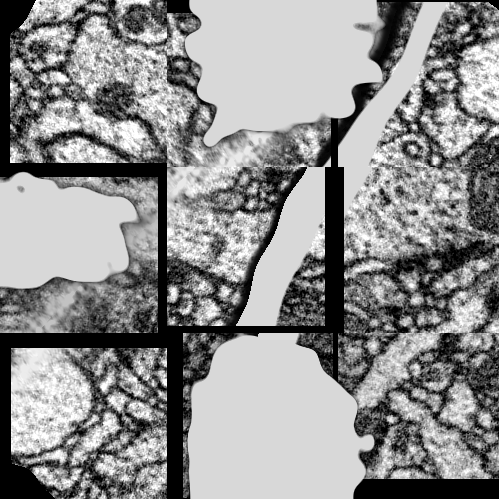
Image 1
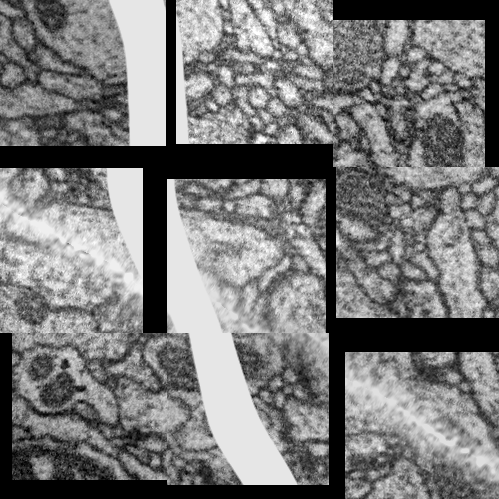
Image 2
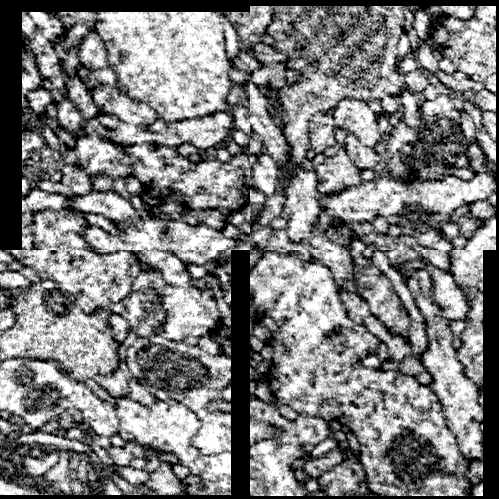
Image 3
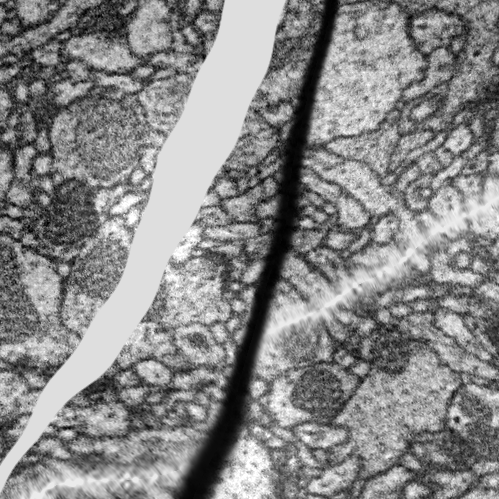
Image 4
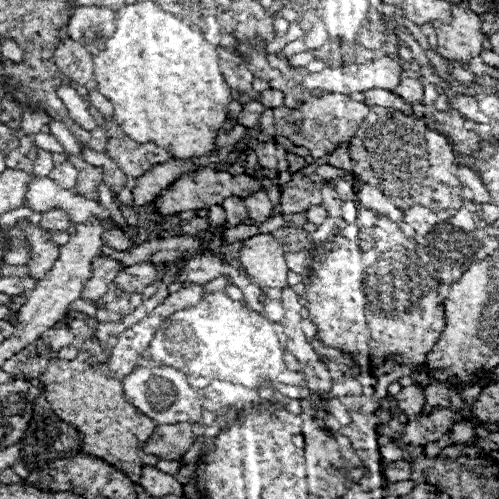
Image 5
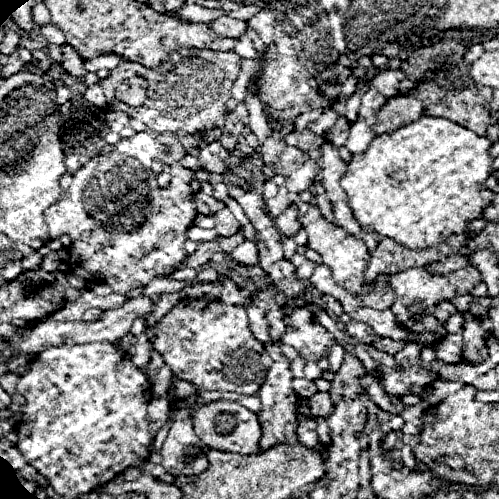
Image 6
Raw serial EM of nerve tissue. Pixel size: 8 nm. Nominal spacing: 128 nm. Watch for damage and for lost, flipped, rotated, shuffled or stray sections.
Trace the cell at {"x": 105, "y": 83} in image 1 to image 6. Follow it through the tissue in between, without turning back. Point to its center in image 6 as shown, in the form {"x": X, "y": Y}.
{"x": 242, "y": 485}

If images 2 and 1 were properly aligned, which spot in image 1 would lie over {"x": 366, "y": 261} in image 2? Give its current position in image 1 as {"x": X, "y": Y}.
{"x": 371, "y": 289}

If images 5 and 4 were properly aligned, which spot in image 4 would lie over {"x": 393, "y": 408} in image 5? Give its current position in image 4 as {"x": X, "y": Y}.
{"x": 177, "y": 431}

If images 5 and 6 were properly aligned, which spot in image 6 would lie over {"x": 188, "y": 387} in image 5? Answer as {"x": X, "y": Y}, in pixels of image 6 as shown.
{"x": 209, "y": 395}

